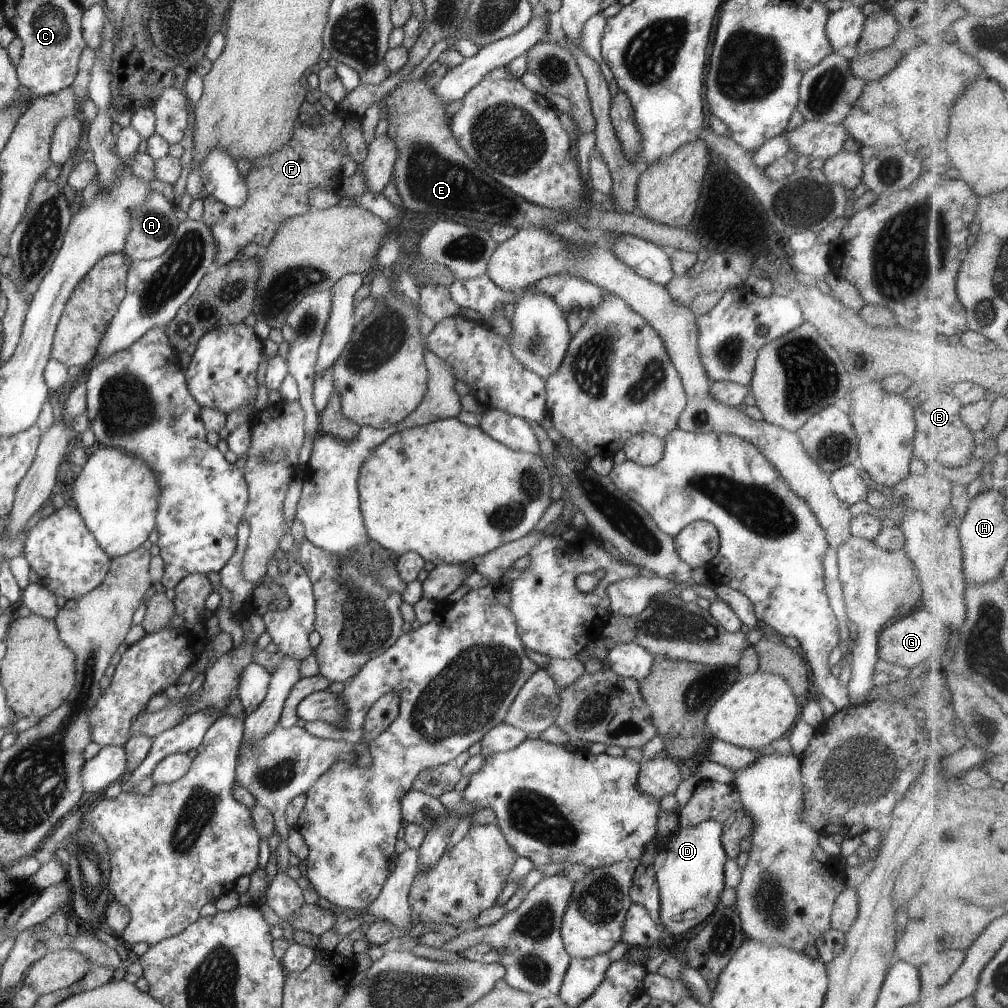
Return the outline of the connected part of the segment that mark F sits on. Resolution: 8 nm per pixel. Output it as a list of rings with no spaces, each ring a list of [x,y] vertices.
[[[305,101],[299,108],[299,116],[295,118],[291,138],[287,144],[283,144],[277,152],[269,156],[259,156],[253,162],[245,176],[247,198],[237,208],[229,208],[223,202],[215,200],[211,194],[203,199],[203,212],[201,221],[211,231],[215,240],[215,256],[213,266],[225,264],[235,258],[235,254],[242,250],[248,242],[255,242],[259,248],[269,246],[277,226],[293,216],[299,216],[307,212],[310,207],[307,202],[307,192],[311,188],[332,188],[341,178],[341,156],[331,148],[332,137],[339,138],[345,144],[345,154],[360,165],[367,156],[367,145],[361,133],[361,117],[355,114],[341,114],[339,116],[327,116],[327,124],[321,128],[309,126],[309,117],[323,116],[323,112],[317,108],[317,104],[309,104]]]

